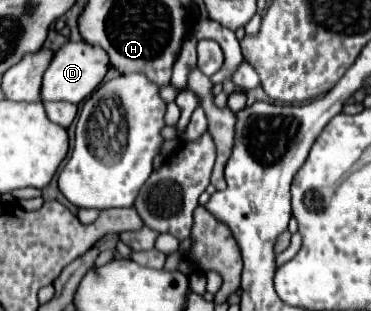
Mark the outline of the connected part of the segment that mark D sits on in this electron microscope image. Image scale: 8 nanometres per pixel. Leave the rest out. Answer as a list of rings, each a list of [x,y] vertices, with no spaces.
[[[67,42],[61,50],[53,56],[41,84],[41,102],[83,102],[105,78],[109,70],[109,58],[105,56],[103,48],[93,48],[85,42]]]

